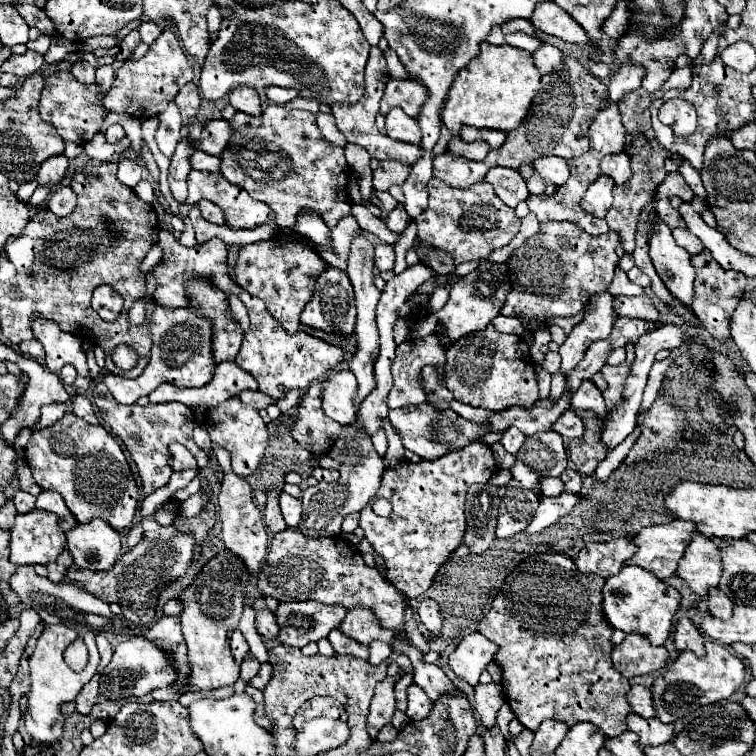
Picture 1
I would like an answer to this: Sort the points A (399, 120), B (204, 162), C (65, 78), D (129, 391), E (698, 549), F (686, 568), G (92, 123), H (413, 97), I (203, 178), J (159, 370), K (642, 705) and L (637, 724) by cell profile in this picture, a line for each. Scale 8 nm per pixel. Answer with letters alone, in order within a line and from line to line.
A
B
C G
D J
E F
H
I
K
L

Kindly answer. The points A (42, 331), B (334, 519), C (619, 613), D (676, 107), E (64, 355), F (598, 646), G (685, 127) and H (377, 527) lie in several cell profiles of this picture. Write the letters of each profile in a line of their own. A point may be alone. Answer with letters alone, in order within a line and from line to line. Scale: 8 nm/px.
A E
B
C
D G
F
H

